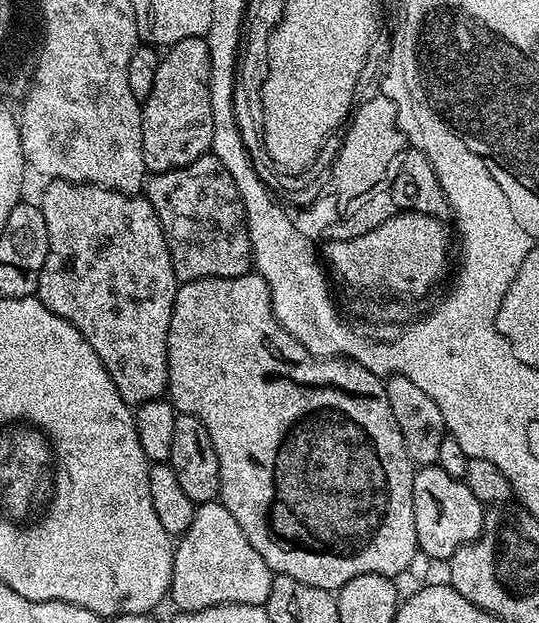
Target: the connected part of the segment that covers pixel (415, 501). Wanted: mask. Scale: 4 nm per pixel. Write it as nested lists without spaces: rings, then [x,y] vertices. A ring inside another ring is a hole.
[[[441,464],[423,465],[415,472],[412,483],[412,511],[416,519],[416,539],[418,548],[425,556],[431,559],[449,559],[460,547],[464,547],[470,541],[475,541],[482,533],[482,519],[484,506],[482,502],[468,491],[465,480],[453,477],[446,469],[441,469]]]

